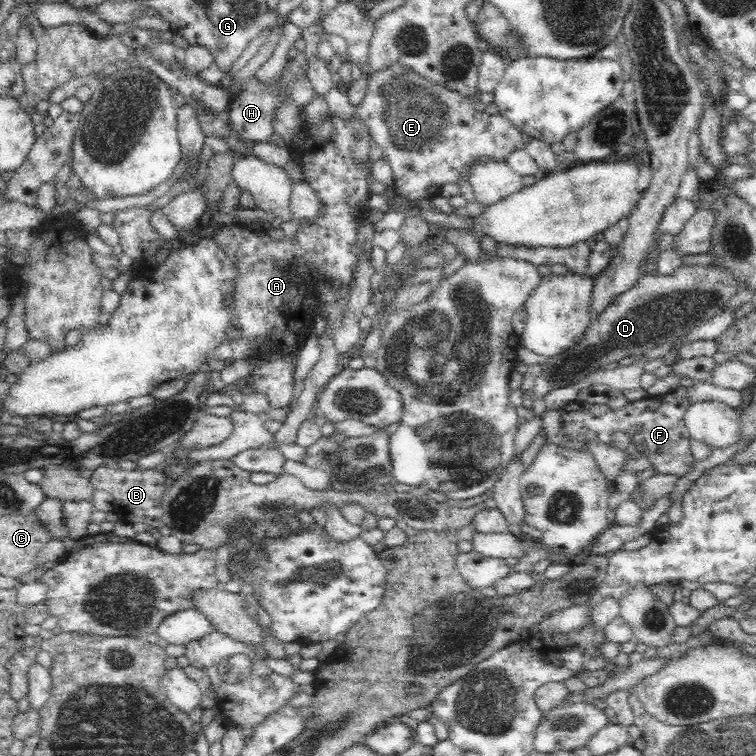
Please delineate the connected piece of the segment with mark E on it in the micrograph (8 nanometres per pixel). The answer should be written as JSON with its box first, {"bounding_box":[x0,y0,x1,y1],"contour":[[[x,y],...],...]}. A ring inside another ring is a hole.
{"bounding_box":[355,63,524,210],"contour":[[[398,63],[369,76],[365,97],[355,109],[355,115],[365,122],[373,144],[382,149],[381,158],[391,166],[396,196],[408,200],[413,210],[416,200],[432,199],[440,193],[444,184],[458,183],[464,168],[468,172],[475,163],[486,159],[502,162],[511,152],[524,148],[520,129],[504,116],[496,112],[479,112],[472,104],[467,96],[462,96],[458,91],[427,81]]]}

